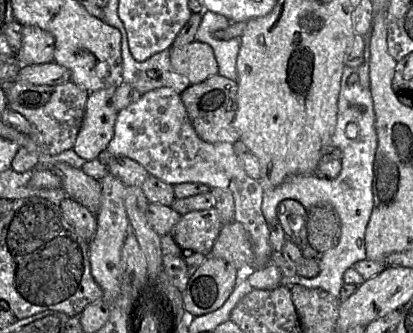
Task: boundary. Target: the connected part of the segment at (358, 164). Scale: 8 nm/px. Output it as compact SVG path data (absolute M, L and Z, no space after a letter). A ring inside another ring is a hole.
M345 66L341 77L341 89L338 98L337 122L335 131L331 137L331 146L339 148L342 152L341 162L342 169L340 174L335 179L321 179L316 175L294 175L288 177L278 187L264 192L262 202L262 214L267 224L275 223L278 220L277 208L278 205L286 199L298 201L306 210L320 202L330 203L339 215L341 222L341 237L336 247L328 252L319 256L320 273L315 278L305 278L302 276L294 275L284 277L281 280L281 285L292 287L293 285L301 285L307 288L318 288L327 291L333 296L339 298L341 287L344 284L343 275L345 271L353 267L353 265L366 259L366 245L365 245L365 232L368 225L372 208L373 208L373 191L372 182L374 176L374 159L377 150L377 134L375 129L375 113L373 106L373 99L370 88L364 88L360 83L349 86L347 79L349 75L357 72L357 68Z

